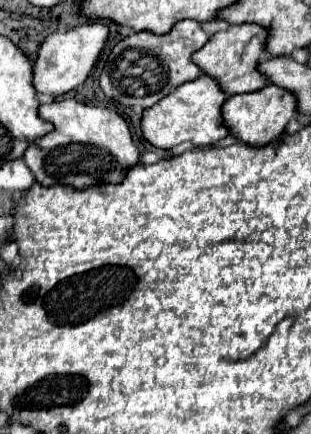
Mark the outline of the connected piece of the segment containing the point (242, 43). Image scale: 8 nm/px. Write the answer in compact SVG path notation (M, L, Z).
M255 23L229 25L229 29L217 31L197 53L193 53L191 61L205 75L215 79L217 85L221 85L221 91L225 95L257 91L257 89L267 85L265 75L261 75L257 71L257 63L265 55L265 37L267 37L267 31L261 25L255 25Z

